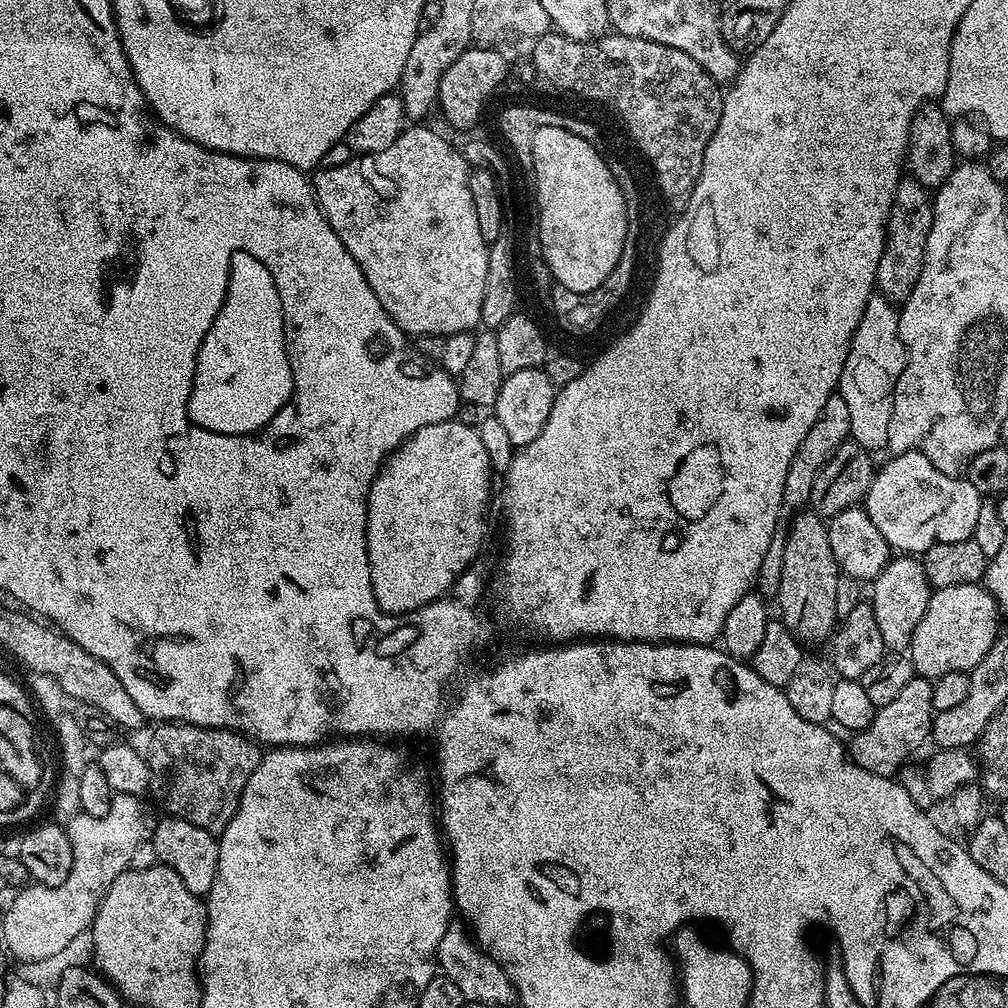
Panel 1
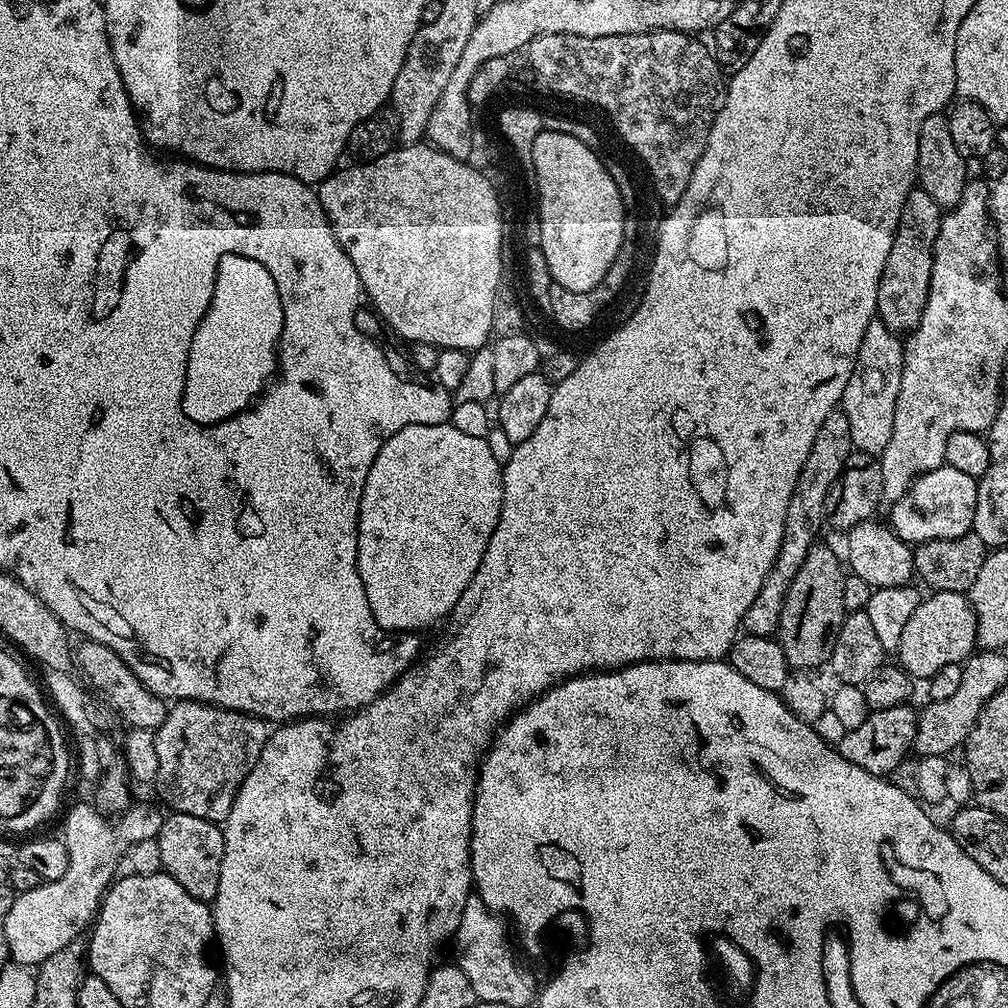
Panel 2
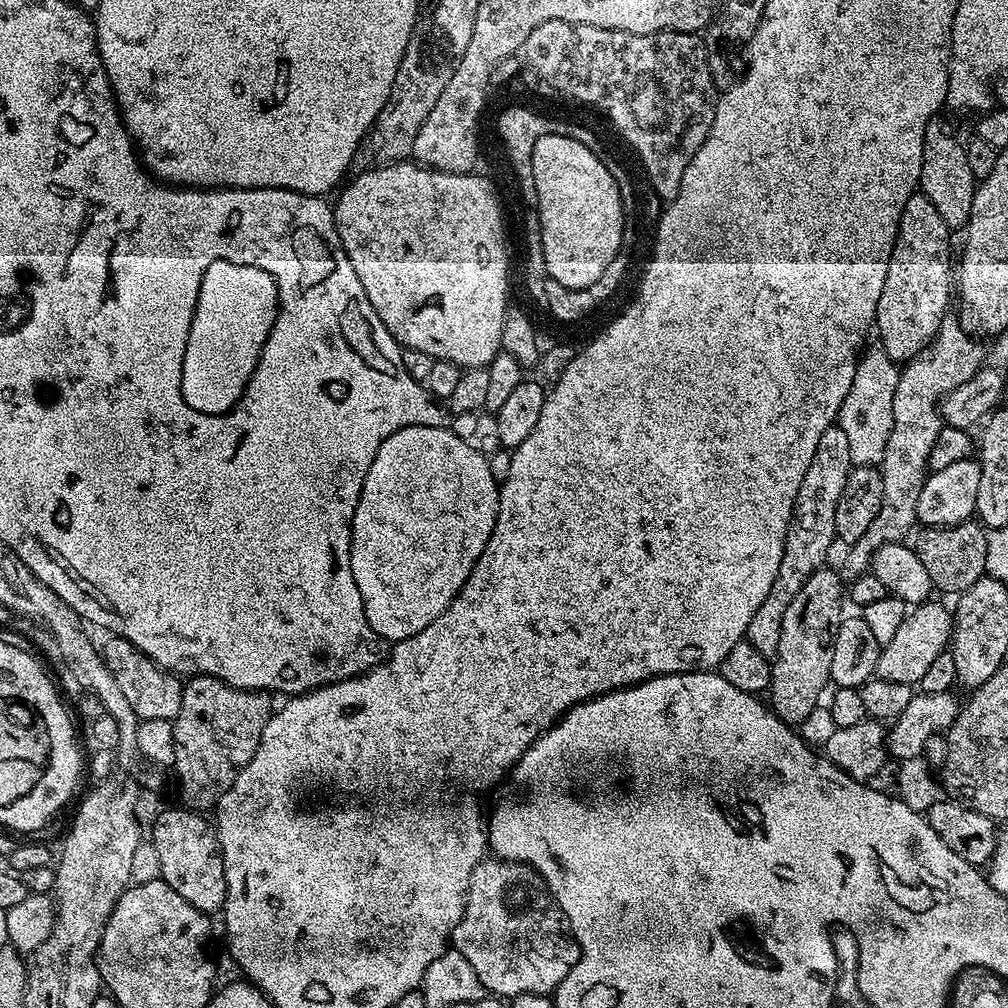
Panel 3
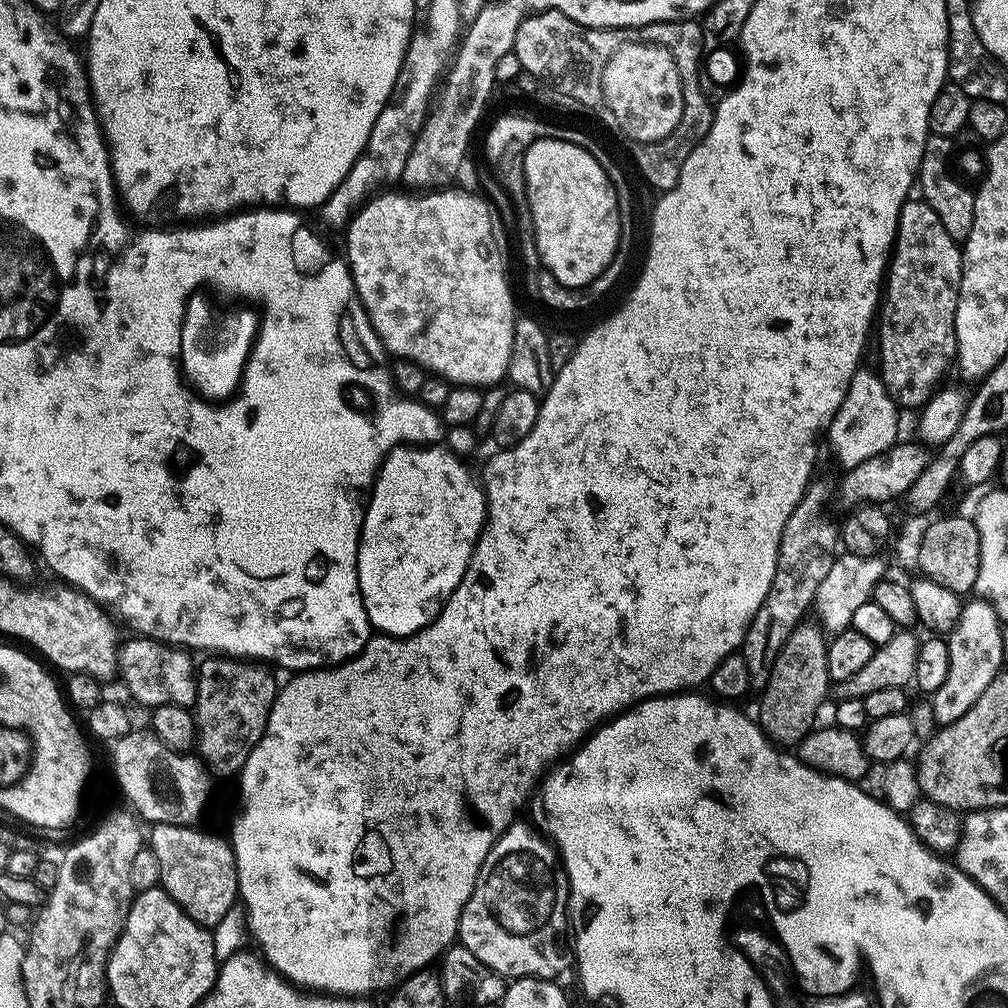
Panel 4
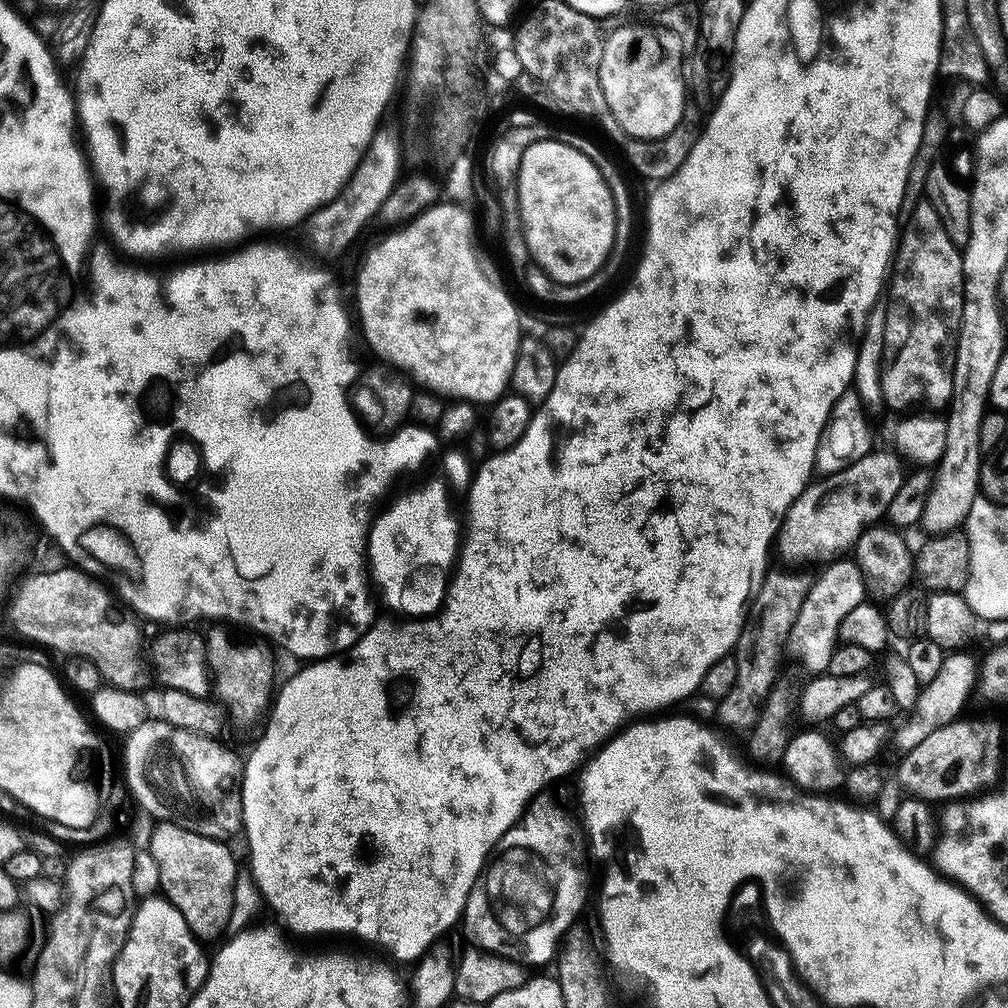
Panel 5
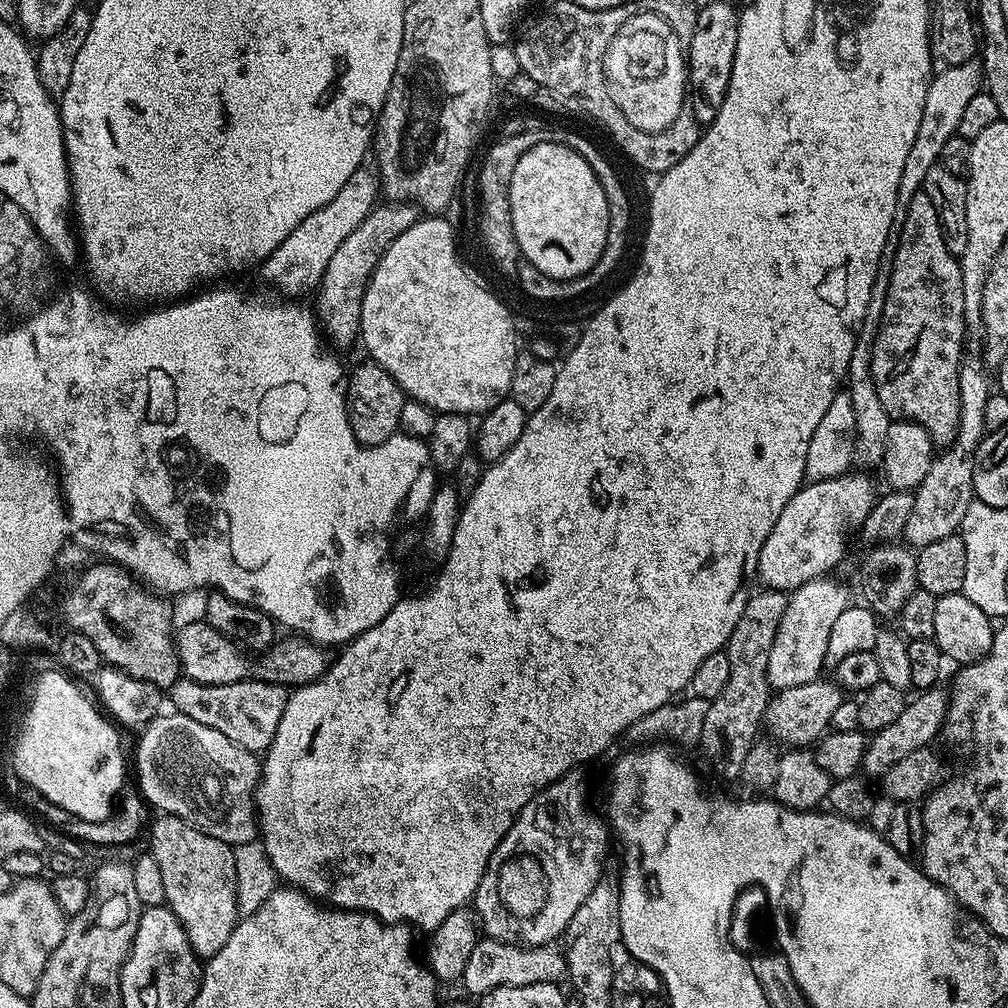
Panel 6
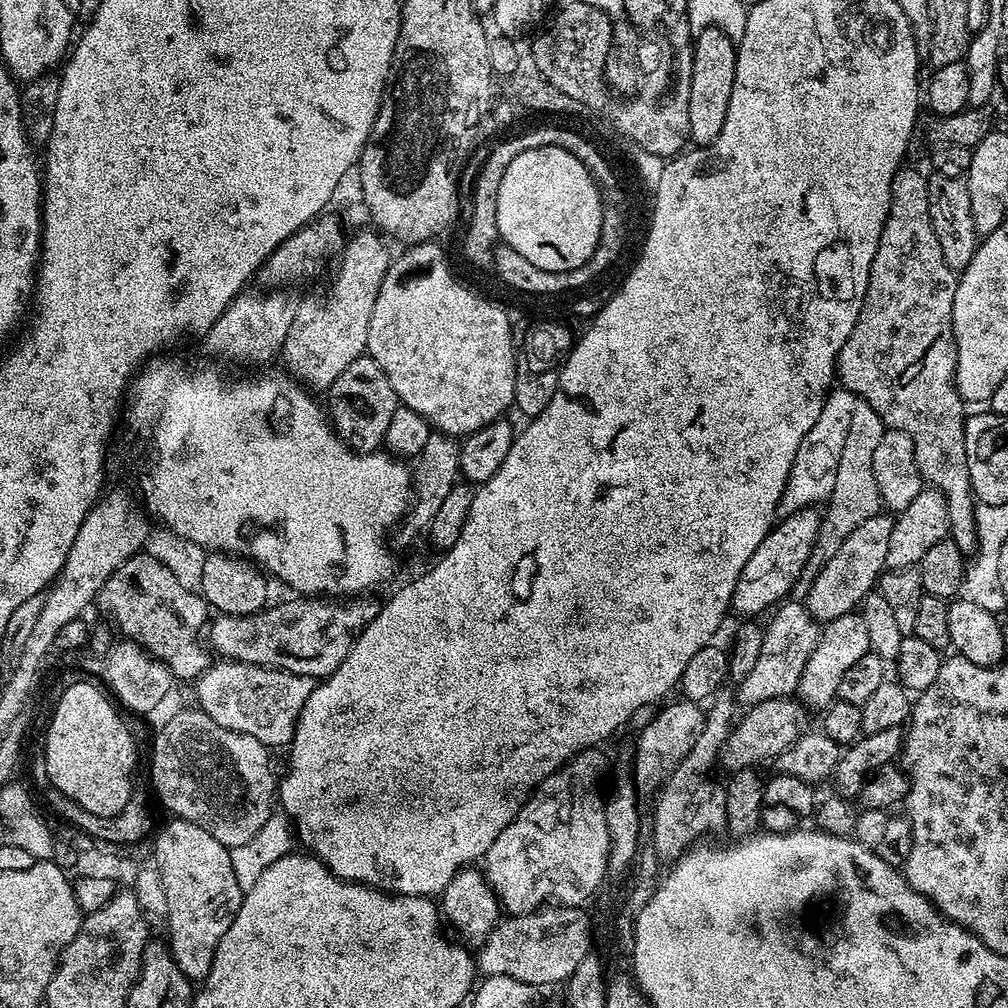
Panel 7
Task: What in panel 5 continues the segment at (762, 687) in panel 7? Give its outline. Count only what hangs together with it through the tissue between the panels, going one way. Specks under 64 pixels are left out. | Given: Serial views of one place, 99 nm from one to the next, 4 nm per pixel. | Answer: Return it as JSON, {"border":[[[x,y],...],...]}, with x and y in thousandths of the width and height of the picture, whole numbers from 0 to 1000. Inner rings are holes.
{"border":[[[829,554],[822,560],[825,561],[813,572],[806,575],[804,585],[800,589],[800,597],[796,597],[792,613],[788,613],[788,625],[784,625],[782,634],[781,646],[792,651],[806,669],[820,668],[823,649],[827,649],[833,635],[835,613],[839,613],[839,609],[843,609],[847,601],[856,599],[859,595],[857,571],[848,555]]]}

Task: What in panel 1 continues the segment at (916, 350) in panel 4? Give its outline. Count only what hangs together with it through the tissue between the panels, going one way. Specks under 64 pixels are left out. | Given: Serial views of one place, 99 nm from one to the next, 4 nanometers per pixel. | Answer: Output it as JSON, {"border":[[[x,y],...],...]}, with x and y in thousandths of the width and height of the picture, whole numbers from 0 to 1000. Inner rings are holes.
{"border":[[[894,177],[891,181],[891,188],[887,192],[885,207],[881,213],[881,235],[877,238],[877,251],[871,260],[871,272],[869,273],[869,286],[872,293],[878,294],[884,302],[893,304],[899,296],[903,296],[903,290],[911,280],[911,272],[915,272],[915,260],[919,252],[919,236],[923,236],[923,224],[925,223],[925,199],[922,188],[916,187],[909,179]]]}

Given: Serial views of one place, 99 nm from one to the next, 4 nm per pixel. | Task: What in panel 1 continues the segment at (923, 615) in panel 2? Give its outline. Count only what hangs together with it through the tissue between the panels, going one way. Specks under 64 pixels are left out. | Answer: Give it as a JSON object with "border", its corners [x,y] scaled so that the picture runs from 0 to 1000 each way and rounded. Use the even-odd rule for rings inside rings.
{"border":[[[975,578],[928,584],[919,601],[919,609],[915,609],[915,617],[911,617],[905,630],[903,650],[908,670],[928,673],[943,667],[963,668],[964,663],[970,661],[970,657],[974,657],[974,653],[978,653],[978,649],[986,641],[993,626],[992,614],[994,614],[992,602],[988,600],[987,593],[978,586]]]}

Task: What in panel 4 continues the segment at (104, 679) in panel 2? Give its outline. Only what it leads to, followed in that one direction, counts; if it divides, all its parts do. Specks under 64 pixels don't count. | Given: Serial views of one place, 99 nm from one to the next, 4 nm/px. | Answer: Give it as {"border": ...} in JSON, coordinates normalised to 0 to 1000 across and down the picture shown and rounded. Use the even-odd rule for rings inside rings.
{"border":[[[131,633],[118,640],[117,671],[123,674],[127,687],[147,704],[157,700],[172,698],[189,703],[194,696],[194,677],[192,674],[192,655],[186,646],[170,639],[161,639],[157,635]]]}

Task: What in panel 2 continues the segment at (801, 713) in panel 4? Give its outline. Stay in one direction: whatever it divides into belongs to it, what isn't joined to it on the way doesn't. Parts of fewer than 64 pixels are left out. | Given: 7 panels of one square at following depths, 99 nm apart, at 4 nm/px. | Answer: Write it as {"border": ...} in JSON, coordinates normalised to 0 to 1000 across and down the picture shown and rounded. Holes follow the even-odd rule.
{"border":[[[816,538],[807,540],[800,550],[796,562],[792,562],[792,569],[788,569],[788,577],[784,577],[784,585],[776,601],[776,613],[770,626],[780,655],[785,664],[802,667],[824,656],[827,634],[839,610],[835,601],[835,577],[839,570],[838,561],[829,553],[825,544]]]}

